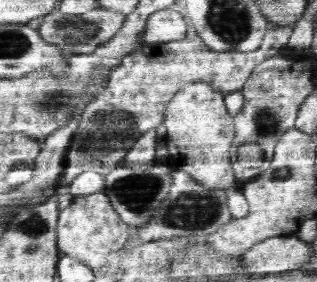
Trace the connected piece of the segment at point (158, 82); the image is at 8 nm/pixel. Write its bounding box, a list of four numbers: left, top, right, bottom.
[56,23,292,194]

